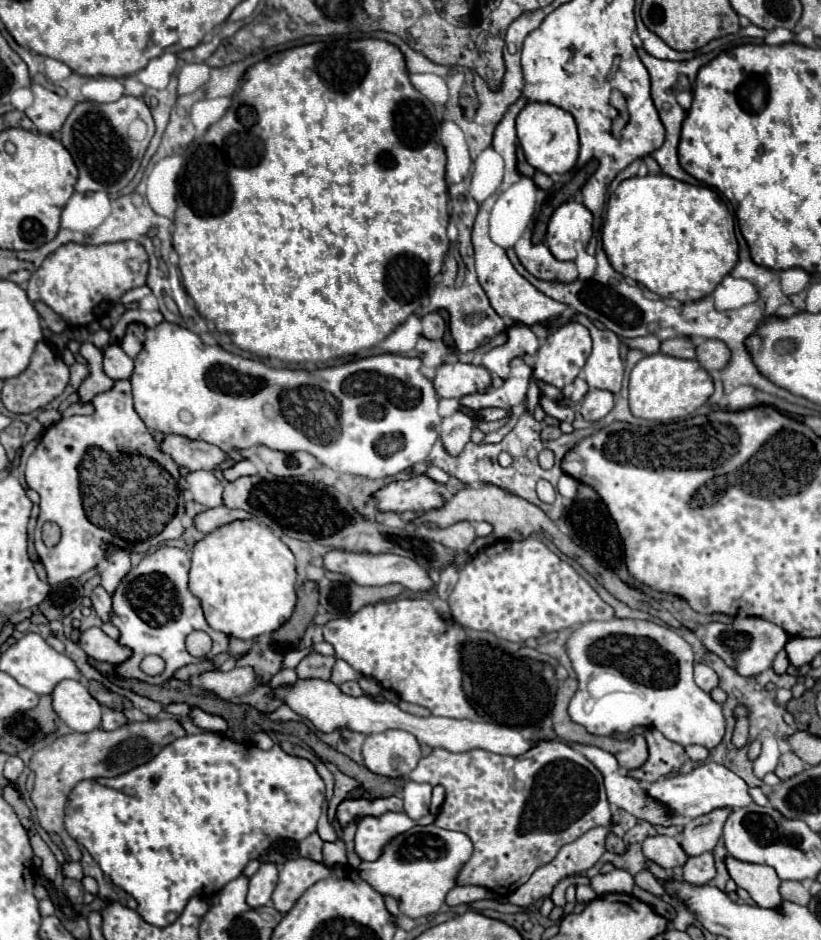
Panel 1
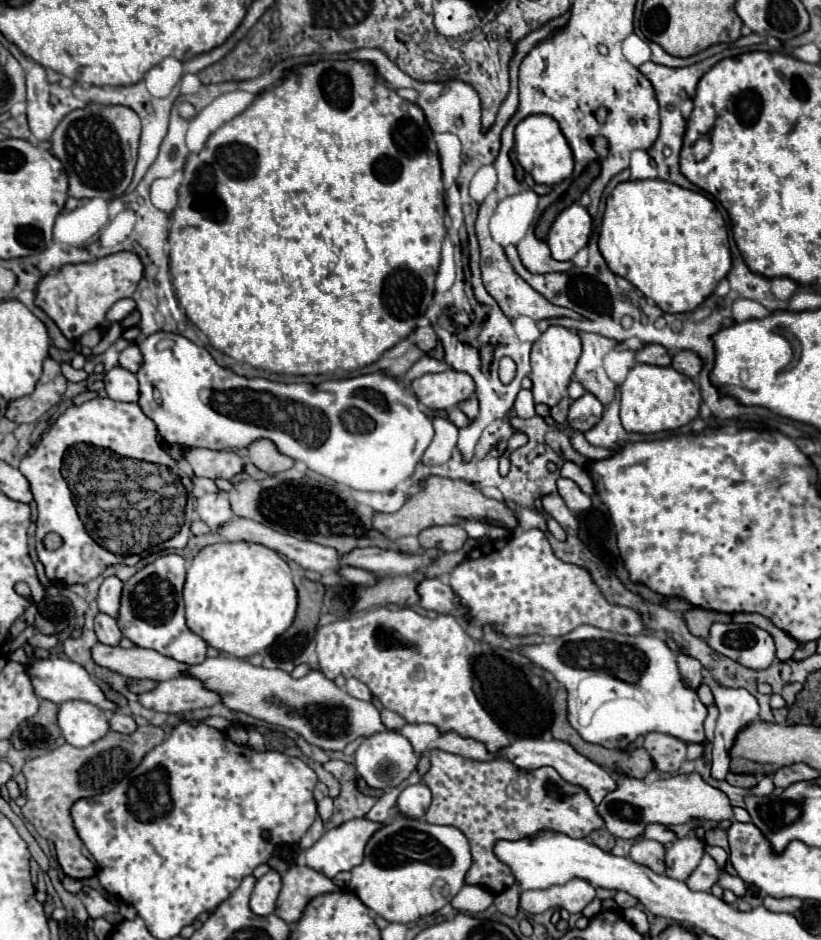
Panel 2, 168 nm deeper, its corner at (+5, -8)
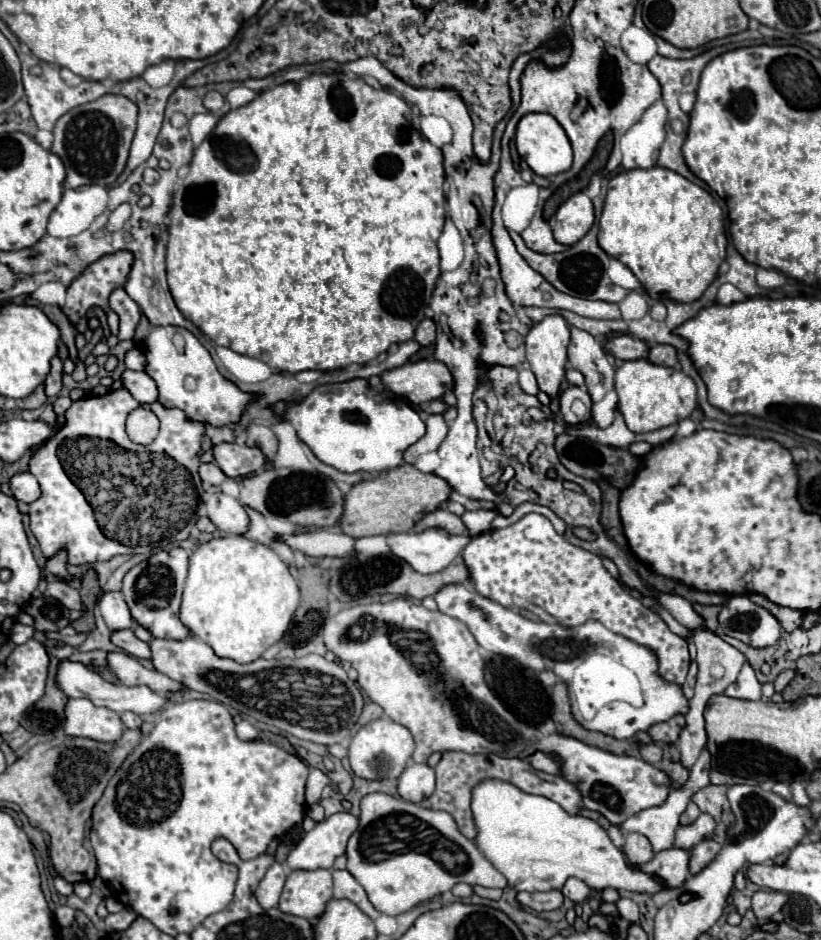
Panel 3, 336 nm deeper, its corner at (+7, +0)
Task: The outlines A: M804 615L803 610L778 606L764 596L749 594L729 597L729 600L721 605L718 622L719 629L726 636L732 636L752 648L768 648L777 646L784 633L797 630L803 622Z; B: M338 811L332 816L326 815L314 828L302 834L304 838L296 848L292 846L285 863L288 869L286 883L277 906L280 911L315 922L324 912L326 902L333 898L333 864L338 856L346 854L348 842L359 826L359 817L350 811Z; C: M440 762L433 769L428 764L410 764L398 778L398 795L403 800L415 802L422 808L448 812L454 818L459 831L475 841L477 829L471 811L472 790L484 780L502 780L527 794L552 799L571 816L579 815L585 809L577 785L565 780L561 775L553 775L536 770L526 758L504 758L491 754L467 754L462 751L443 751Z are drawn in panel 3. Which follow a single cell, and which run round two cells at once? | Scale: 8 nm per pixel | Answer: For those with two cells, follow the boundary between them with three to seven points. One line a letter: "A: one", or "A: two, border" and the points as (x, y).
A: two, border (749, 595), (755, 603), (766, 609), (775, 618), (784, 632)
B: two, border (331, 870), (329, 868), (317, 868), (291, 869), (288, 871)
C: two, border (433, 769), (434, 789), (418, 803)

